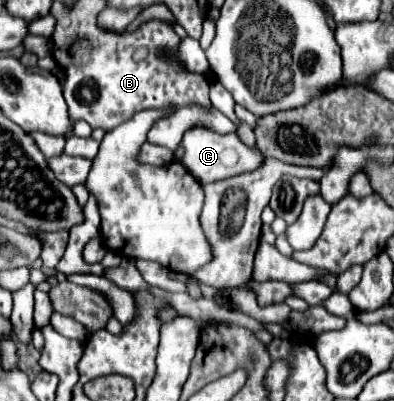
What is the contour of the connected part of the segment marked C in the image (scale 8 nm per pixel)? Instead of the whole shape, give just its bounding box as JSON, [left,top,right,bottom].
[182,127,264,183]

